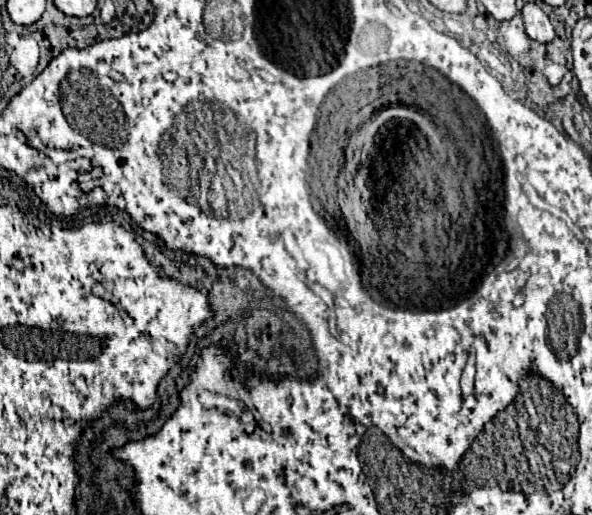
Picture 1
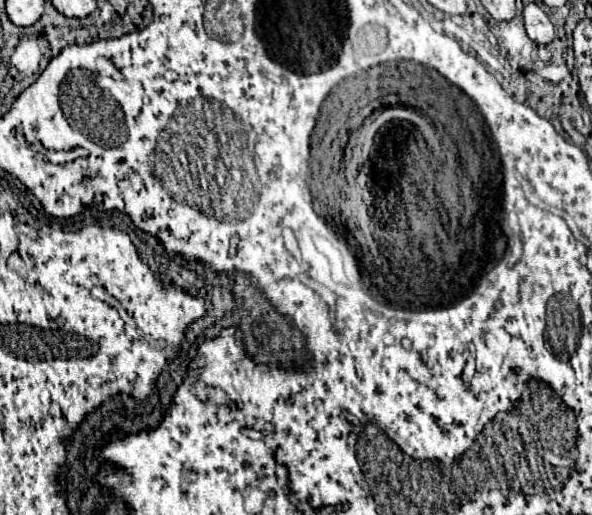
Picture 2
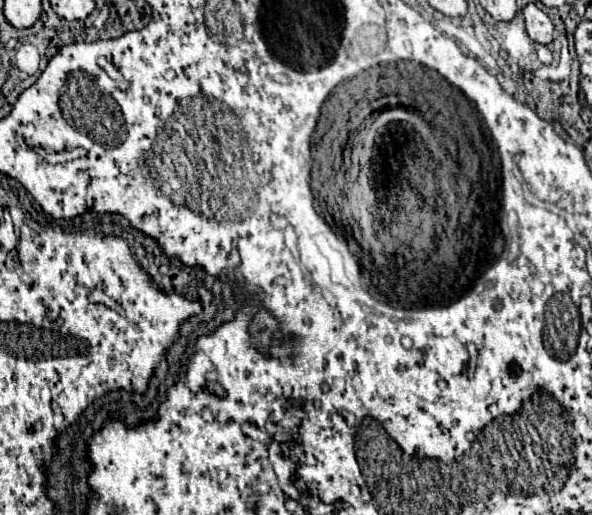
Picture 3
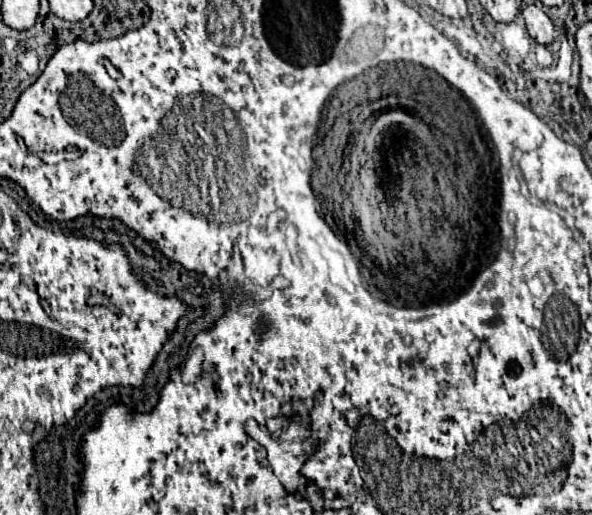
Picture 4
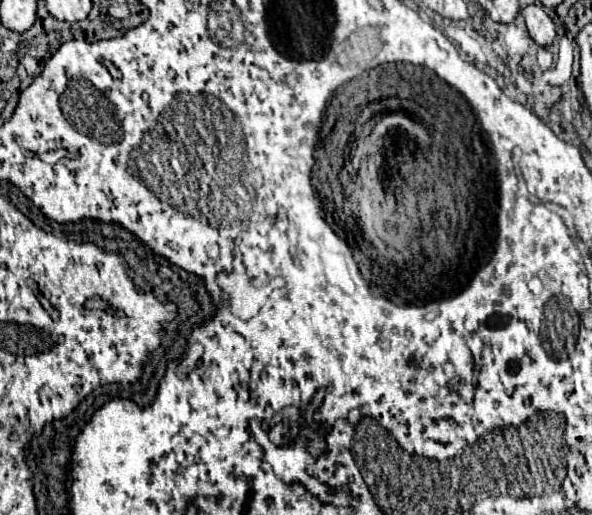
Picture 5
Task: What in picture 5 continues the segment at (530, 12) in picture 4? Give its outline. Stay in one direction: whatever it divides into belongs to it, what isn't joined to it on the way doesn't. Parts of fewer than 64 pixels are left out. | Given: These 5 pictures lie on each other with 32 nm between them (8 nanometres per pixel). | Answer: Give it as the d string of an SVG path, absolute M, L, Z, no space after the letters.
M526 6L522 10L524 18L526 18L526 28L530 38L538 44L538 46L550 46L556 38L556 30L554 30L554 22L552 18L540 8L540 6Z

